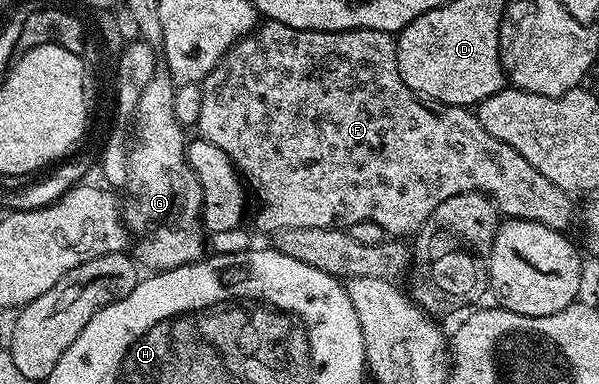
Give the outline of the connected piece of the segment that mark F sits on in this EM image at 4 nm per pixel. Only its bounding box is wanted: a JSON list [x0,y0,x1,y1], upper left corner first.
[195,19,573,238]

